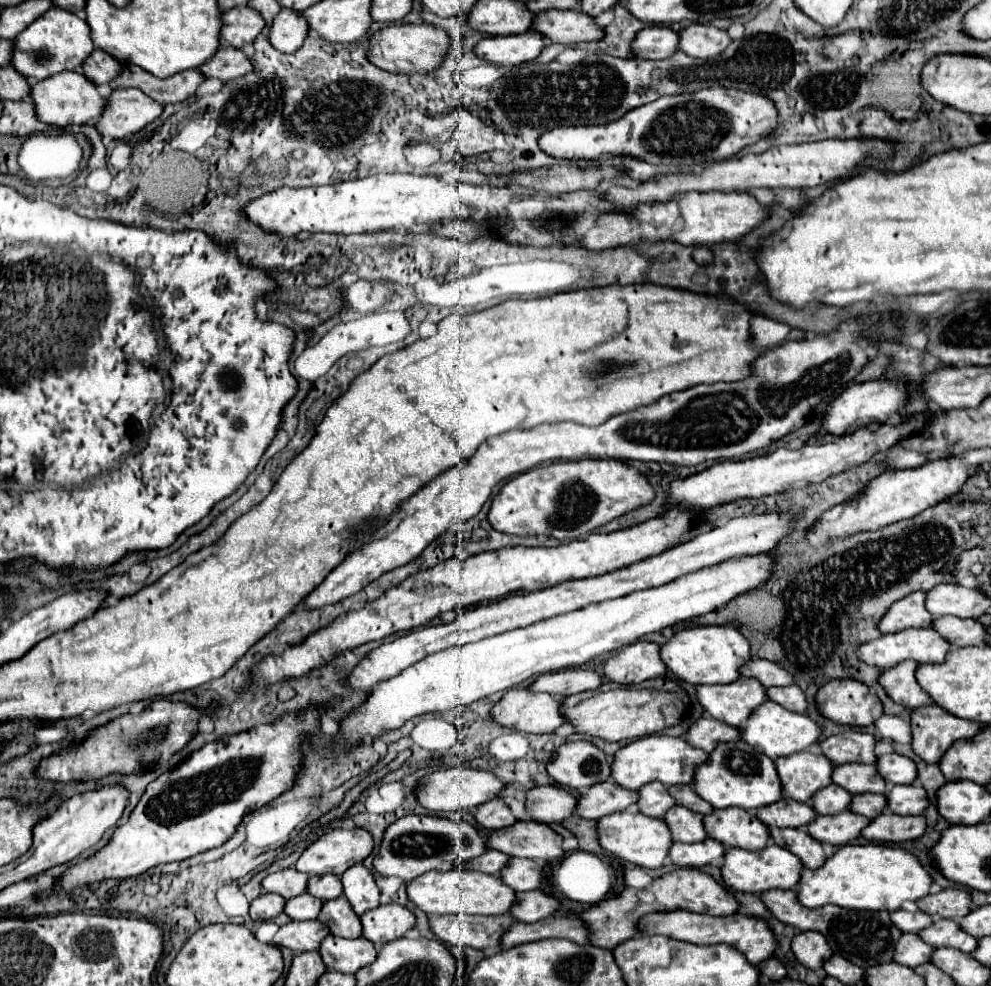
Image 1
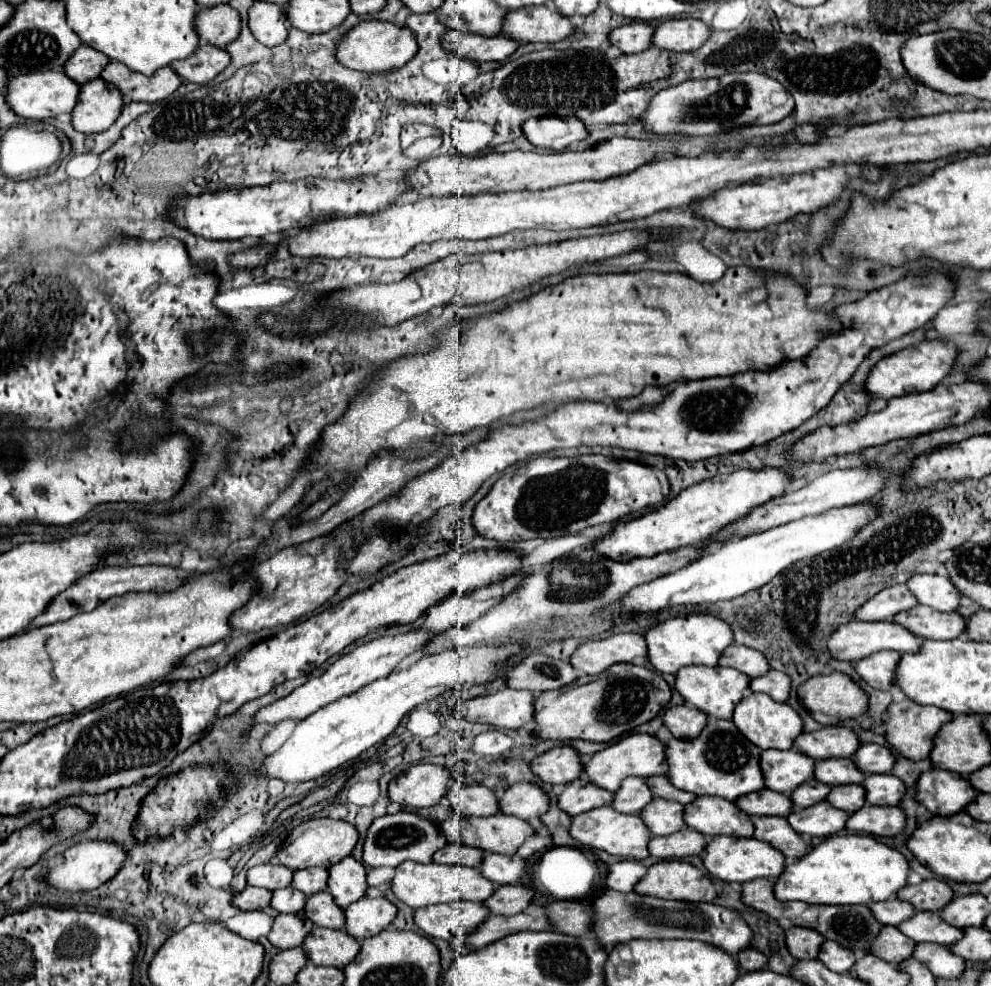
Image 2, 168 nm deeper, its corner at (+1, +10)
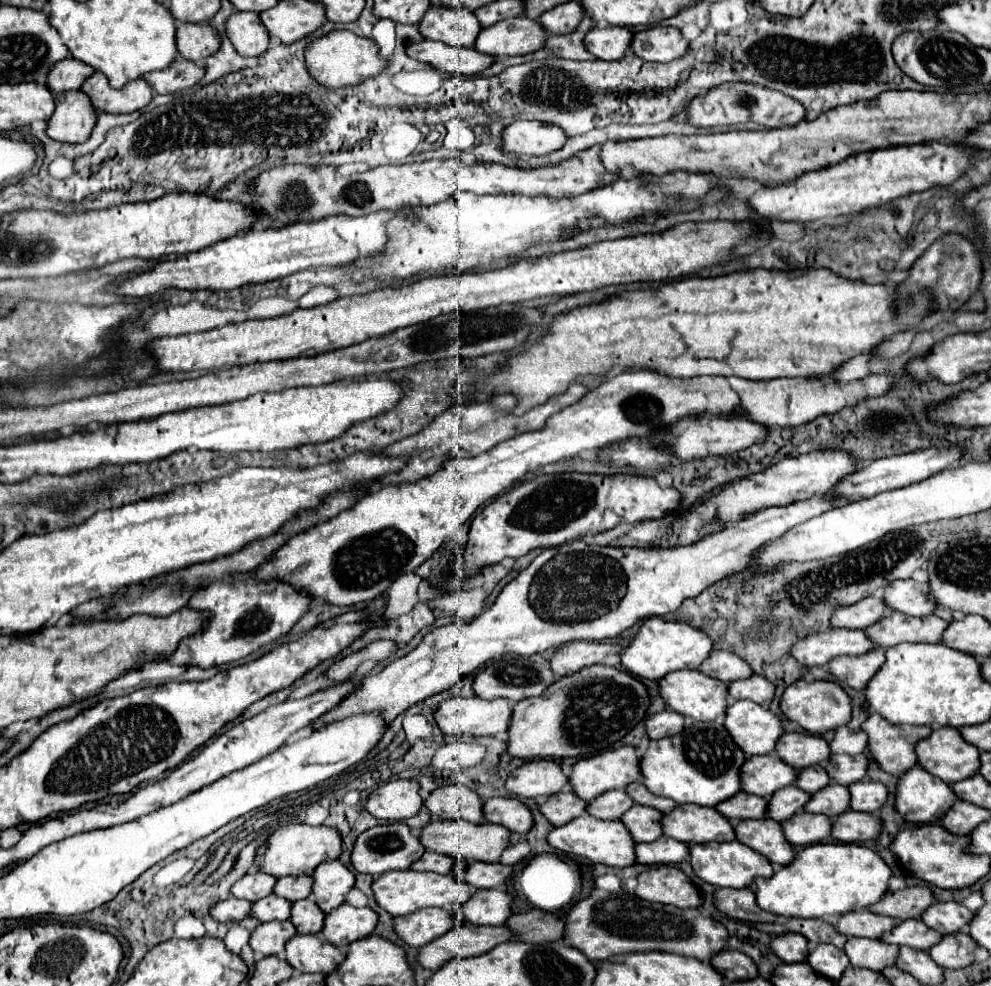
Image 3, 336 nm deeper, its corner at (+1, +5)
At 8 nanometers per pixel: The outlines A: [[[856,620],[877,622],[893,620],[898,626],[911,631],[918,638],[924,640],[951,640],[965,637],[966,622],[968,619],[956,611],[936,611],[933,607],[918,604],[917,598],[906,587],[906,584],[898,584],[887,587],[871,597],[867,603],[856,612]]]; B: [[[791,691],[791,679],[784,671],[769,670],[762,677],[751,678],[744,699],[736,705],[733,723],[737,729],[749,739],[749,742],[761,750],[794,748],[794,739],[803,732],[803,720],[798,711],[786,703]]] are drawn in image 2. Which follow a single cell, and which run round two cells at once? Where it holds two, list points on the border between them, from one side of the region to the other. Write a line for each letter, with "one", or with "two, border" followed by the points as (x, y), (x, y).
A: two, border (918, 604), (898, 611), (892, 617), (893, 619)
B: two, border (748, 691), (764, 692), (775, 700), (785, 703)

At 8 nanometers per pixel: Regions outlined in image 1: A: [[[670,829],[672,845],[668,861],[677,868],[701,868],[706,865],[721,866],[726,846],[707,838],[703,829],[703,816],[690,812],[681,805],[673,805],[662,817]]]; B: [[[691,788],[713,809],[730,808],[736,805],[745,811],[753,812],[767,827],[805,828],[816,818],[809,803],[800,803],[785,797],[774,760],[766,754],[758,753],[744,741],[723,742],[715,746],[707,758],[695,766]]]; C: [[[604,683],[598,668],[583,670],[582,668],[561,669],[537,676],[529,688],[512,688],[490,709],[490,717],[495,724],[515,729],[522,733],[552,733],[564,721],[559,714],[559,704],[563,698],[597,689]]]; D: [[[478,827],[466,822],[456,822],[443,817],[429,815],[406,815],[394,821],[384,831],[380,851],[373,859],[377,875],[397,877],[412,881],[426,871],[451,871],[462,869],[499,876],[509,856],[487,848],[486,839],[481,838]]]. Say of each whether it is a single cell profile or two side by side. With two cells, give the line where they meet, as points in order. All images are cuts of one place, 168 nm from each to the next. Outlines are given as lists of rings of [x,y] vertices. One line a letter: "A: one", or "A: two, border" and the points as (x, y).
A: two, border (706, 838), (698, 842), (673, 842)
B: two, border (784, 797), (782, 796), (778, 800), (759, 806), (752, 811)
C: two, border (529, 688), (533, 692), (548, 692), (559, 695), (562, 698)
D: two, border (486, 847), (476, 856), (464, 860), (459, 867)

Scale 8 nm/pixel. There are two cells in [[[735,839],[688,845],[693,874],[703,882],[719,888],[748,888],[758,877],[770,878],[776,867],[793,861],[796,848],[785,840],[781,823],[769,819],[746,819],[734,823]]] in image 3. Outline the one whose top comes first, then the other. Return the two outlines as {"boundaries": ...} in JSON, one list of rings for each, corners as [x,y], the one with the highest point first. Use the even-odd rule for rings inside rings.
{"boundaries":[[[[764,817],[740,820],[733,825],[734,840],[765,856],[771,865],[781,867],[793,861],[796,848],[785,840],[781,823]]],[[[734,839],[729,842],[713,841],[692,844],[688,845],[688,848],[693,874],[714,887],[734,889],[752,887],[754,879],[758,877],[770,878],[776,869],[765,856],[759,852],[754,852],[749,846],[745,846]]]]}

